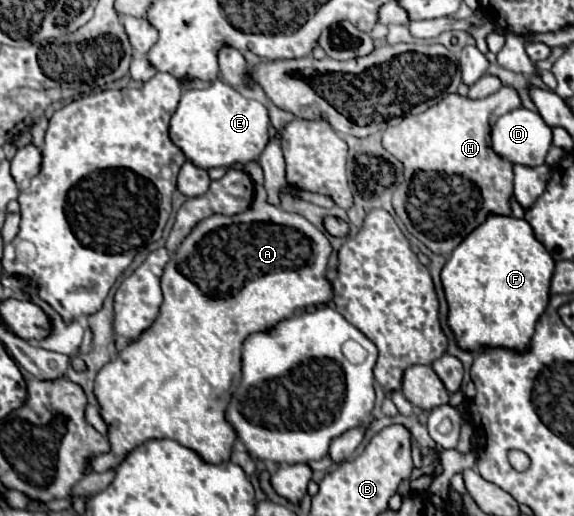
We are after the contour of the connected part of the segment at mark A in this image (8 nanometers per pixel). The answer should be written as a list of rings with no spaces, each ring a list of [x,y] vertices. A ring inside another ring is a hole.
[[[258,186],[256,190],[256,196],[254,196],[254,202],[252,206],[242,212],[242,214],[236,214],[236,216],[222,216],[222,214],[212,214],[210,218],[204,218],[200,220],[192,232],[184,238],[184,242],[178,246],[178,250],[172,254],[170,262],[166,264],[164,268],[164,274],[162,274],[162,292],[164,292],[164,302],[160,306],[160,314],[158,318],[136,338],[136,340],[130,340],[126,342],[126,346],[122,350],[118,350],[116,358],[110,360],[96,376],[94,380],[94,396],[98,400],[98,406],[100,406],[100,416],[102,420],[108,424],[108,442],[110,442],[110,452],[104,454],[104,456],[96,456],[92,460],[92,468],[94,472],[108,472],[112,468],[118,468],[120,462],[138,446],[138,444],[144,444],[148,440],[158,440],[158,438],[172,438],[176,440],[178,444],[186,446],[186,448],[192,448],[204,462],[208,464],[220,464],[224,460],[230,460],[230,450],[232,450],[232,444],[236,440],[236,434],[232,430],[232,426],[226,422],[224,418],[224,412],[226,412],[226,406],[230,402],[230,396],[232,392],[236,390],[236,386],[240,384],[240,352],[242,352],[242,342],[248,334],[252,332],[258,332],[258,330],[266,330],[270,326],[274,326],[276,322],[284,320],[284,318],[290,318],[296,310],[300,308],[306,308],[306,306],[318,306],[318,304],[326,304],[330,298],[332,298],[332,286],[330,282],[324,278],[324,272],[326,272],[326,264],[328,264],[328,256],[332,252],[332,246],[330,242],[326,240],[324,232],[320,232],[316,226],[312,226],[304,216],[300,214],[292,214],[292,212],[284,212],[276,206],[272,206],[268,200],[266,200],[266,190],[262,186]],[[208,262],[218,262],[218,280],[240,280],[244,278],[246,282],[242,284],[242,288],[234,288],[232,294],[226,294],[226,292],[202,292],[200,286],[192,280],[208,280],[208,270],[206,270],[206,264]]]

